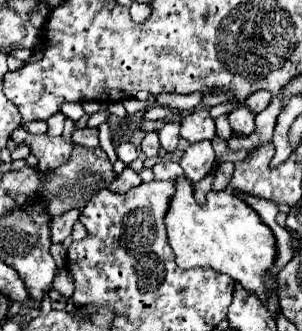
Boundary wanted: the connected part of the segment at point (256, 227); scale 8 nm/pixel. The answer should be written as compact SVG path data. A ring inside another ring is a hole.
M186 177L176 179L176 197L172 197L172 205L166 217L168 243L176 253L176 263L180 269L214 269L216 273L230 275L244 289L252 291L266 305L274 295L278 297L280 285L276 275L270 275L270 267L276 263L278 249L276 237L272 229L250 209L244 205L240 197L228 191L212 191L204 205L198 205L194 199L192 183ZM268 279L274 279L272 287Z

